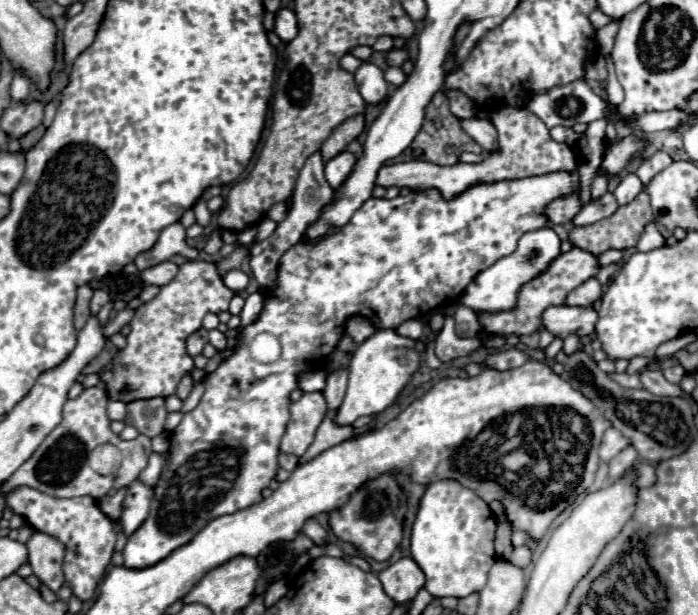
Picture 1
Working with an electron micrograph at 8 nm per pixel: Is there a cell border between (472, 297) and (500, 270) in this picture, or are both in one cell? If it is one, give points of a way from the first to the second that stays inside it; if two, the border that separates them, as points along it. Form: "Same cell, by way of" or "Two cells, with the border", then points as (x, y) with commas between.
Same cell, by way of (473, 297)

